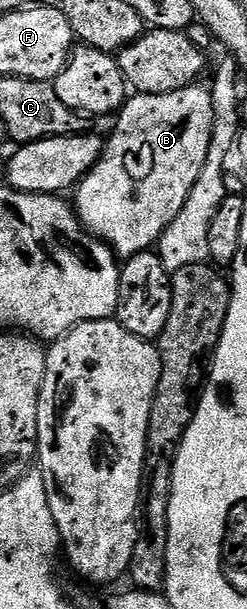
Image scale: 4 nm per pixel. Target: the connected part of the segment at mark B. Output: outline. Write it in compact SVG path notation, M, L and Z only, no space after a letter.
M204 83L188 84L183 90L158 96L134 95L126 99L113 133L104 141L101 160L75 188L75 211L82 224L98 240L104 240L118 257L128 258L148 252L161 239L167 226L175 222L175 214L183 210L183 202L191 194L191 186L199 182L199 174L207 162L213 137L213 94Z

